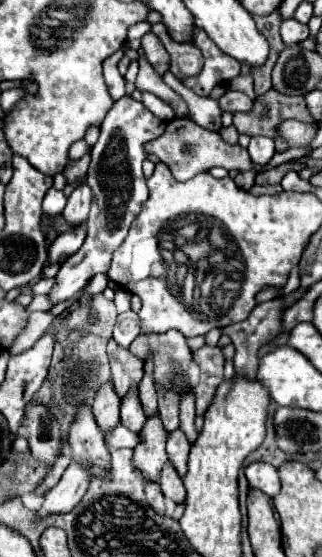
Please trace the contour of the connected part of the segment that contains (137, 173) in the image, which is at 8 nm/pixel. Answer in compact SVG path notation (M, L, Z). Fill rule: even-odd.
M130 96L114 102L112 110L102 122L100 138L92 148L92 162L86 180L92 188L92 210L90 220L86 222L88 236L82 248L62 264L56 276L58 284L50 292L50 298L54 302L68 302L96 274L108 272L114 250L124 242L132 220L142 208L142 202L148 200L148 186L142 174L142 162L148 156L144 152L144 144L158 138L165 129L166 124L160 118L152 116L142 102L136 102Z

